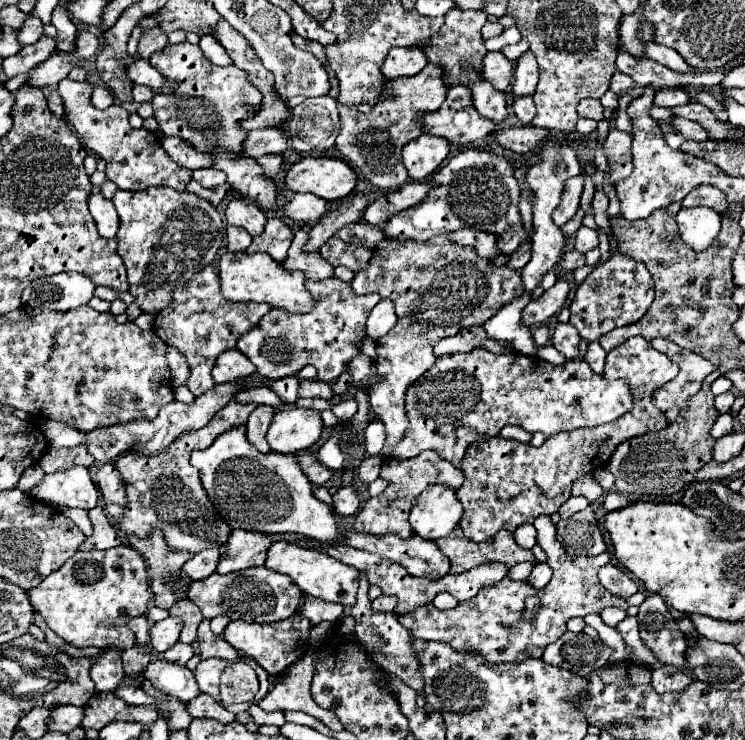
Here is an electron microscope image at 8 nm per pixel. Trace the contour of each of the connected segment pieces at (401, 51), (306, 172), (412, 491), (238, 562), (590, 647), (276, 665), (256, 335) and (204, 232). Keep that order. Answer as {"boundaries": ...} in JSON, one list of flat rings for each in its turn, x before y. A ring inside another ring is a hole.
{"boundaries":[[[416,46,393,47,387,55,387,59,381,65,381,73,385,77,411,77,423,71,427,65,427,55]],[[305,157,289,169,285,183,295,193,315,193,325,201,337,201,355,189,357,173,335,157]],[[423,451,421,455,401,461,401,463,397,463,397,459,393,459,393,463,385,463,381,467,381,477,385,481,389,481,389,487,379,497,371,497,363,505,363,509,355,517,355,529,369,531,371,535,401,535,403,539,411,537,409,511,411,511,417,495,421,495,421,491,425,491,425,487,429,483,445,483,453,489,459,489,465,479,459,469,455,469,451,463,445,463,435,451]],[[235,529,227,541,229,551,225,557,221,557,217,565,217,573,231,573,231,571,263,565,271,543,273,543,273,537,265,533]],[[567,631,559,641,551,643,551,645,545,649,543,661,549,663,549,665,557,665,557,667,561,667,561,669,567,669,567,671,571,671,571,673,575,673,575,675,589,675,589,671,599,669,599,667,605,667,607,661,609,661,609,657,611,657,611,653,613,653,613,649,607,647,605,643,601,643,601,639,591,639,591,637,585,635,585,633,575,635,575,633,571,633,571,631]],[[295,613,289,619,277,621,277,623,267,623,267,625,245,623,245,621,231,621,227,625,223,637,241,655,253,657,269,675,279,675,279,671,283,671,293,661,303,657,305,649,309,647,309,629,311,629,309,621,301,613]],[[335,277,325,279,325,281,307,281,307,287,313,293,313,297,317,299,317,305,311,313,289,315,287,311,271,309,251,331,241,335,237,341,237,349,241,349,251,359,251,363,257,367,257,373,261,373,263,377,283,379,283,377,295,375,305,365,313,365,317,369,321,381,333,383,333,379,337,379,337,375,347,371,347,363,361,349,361,341,365,337,365,321,367,321,371,309,381,301,381,297,379,295,353,295,353,291,349,291,349,283,335,279]],[[149,187,137,193,119,189,113,195,113,205,121,219,117,253,127,267,129,293,141,311,155,315,169,305,173,287,183,287,195,275,195,269,201,271,215,261,225,233,223,219,209,201,167,187]]]}

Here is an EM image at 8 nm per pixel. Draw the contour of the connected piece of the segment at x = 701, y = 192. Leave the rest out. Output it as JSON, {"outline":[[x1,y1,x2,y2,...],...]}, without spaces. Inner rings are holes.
{"outline":[[701,185,697,189,693,189,685,199,683,199,683,207,697,207,697,205,703,205,703,207,711,207,715,209,717,213,723,213,729,203,725,199,725,195,713,187,713,185]]}

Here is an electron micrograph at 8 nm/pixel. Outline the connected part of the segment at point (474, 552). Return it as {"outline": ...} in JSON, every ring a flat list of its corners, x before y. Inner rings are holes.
{"outline":[[458,525,449,537,437,539,435,543,449,557,449,573,453,575,465,573,485,563,503,563,507,567,513,567,523,561,535,563,535,555,529,549,519,547,513,539,513,533,509,531,499,531,483,543,473,543,463,535]]}

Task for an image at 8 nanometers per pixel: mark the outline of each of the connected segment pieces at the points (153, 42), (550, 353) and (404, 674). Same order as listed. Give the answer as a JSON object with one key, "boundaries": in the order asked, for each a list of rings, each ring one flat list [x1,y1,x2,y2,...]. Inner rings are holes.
{"boundaries":[[[153,27,153,29,145,29,145,33,141,35,139,39,139,55,143,59,149,59,155,51,163,49,167,45,167,35,159,29,159,27]],[[545,345,545,347,537,347,537,357,553,363,553,365,561,365,561,357,559,351,553,349,553,345]],[[361,573,357,603,351,607,351,617,355,619,355,633,357,633,359,641,365,645,369,657,375,659,375,663,377,663,381,669,385,669,387,673,393,673,393,675,395,675,397,679,401,679,405,685,409,685,409,687,413,687,417,693,421,693,421,691,423,691,423,677,421,677,421,671,419,671,417,657,413,655,409,631,397,621,397,615,395,615,395,613,371,611,371,603,369,603,369,599,367,599,367,591,369,591,369,581,367,581,365,575]]]}

